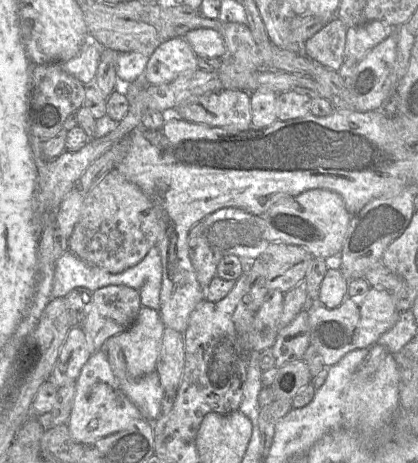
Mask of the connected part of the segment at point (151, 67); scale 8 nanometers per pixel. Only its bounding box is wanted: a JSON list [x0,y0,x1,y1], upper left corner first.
[144,37,197,85]

